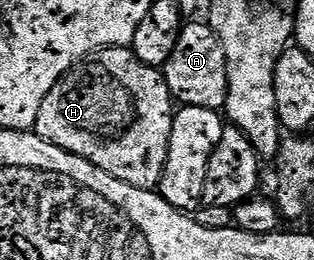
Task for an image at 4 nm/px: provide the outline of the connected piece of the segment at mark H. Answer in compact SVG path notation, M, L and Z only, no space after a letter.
M127 47L99 49L75 64L55 84L53 91L45 95L33 132L67 153L93 163L93 167L113 175L113 179L121 179L121 183L155 191L167 162L169 135L176 112L176 102L158 68L147 66Z

